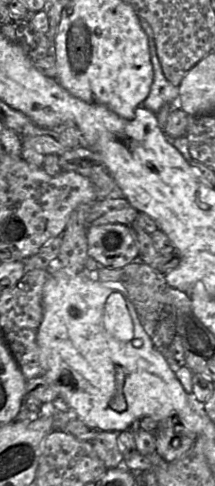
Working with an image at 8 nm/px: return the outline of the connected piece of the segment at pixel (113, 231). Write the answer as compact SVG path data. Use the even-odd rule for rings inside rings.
M109 223L87 230L88 256L108 268L121 268L138 259L138 243L130 226Z

